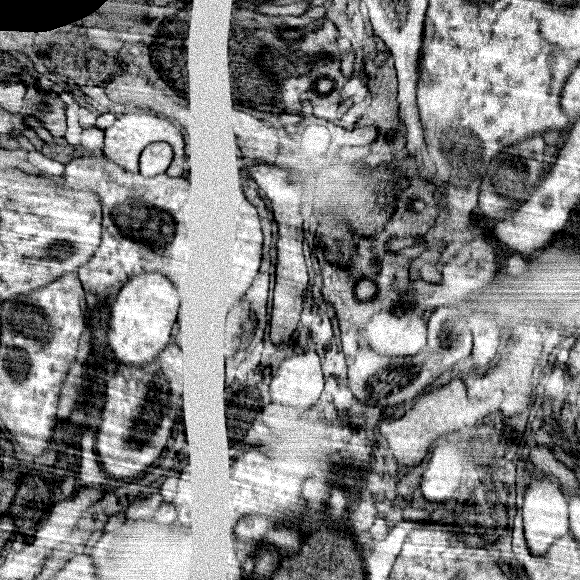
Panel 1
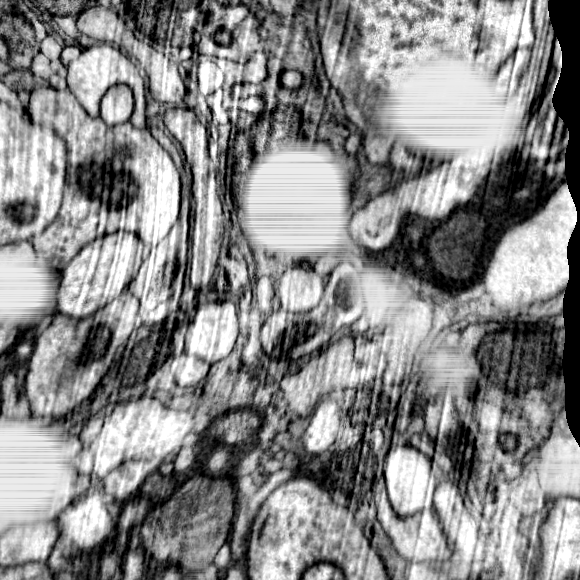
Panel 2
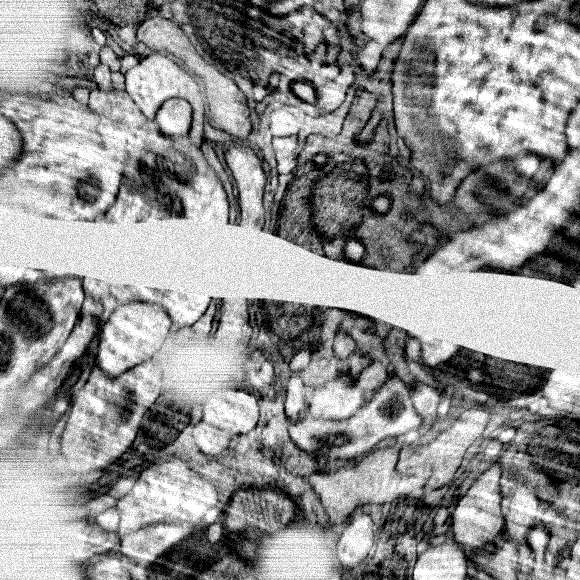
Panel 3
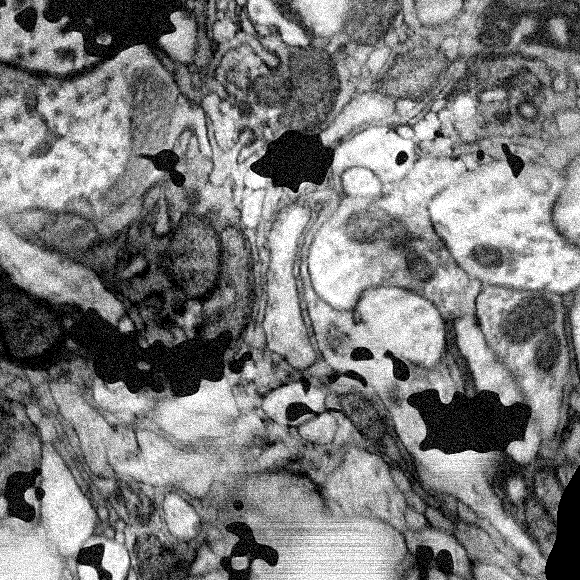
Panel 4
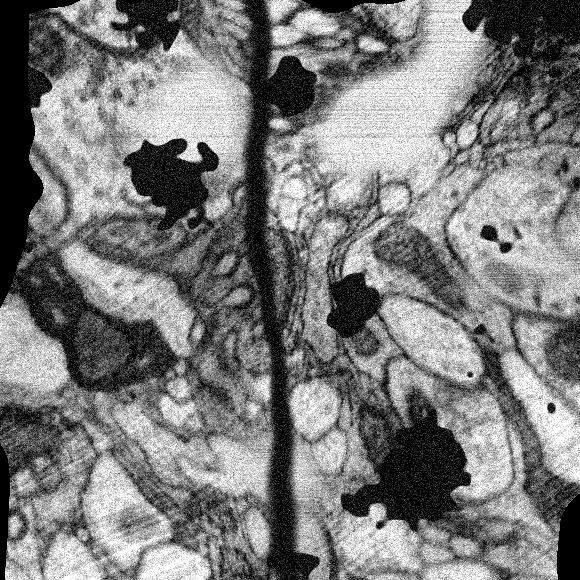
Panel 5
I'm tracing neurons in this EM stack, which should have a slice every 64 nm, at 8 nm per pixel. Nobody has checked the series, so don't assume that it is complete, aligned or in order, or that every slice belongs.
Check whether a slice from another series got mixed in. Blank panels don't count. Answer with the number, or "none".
none

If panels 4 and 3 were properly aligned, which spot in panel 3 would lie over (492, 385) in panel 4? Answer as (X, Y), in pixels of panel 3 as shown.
(45, 381)

